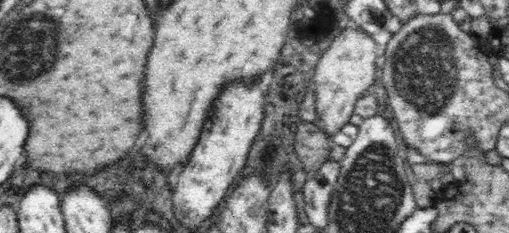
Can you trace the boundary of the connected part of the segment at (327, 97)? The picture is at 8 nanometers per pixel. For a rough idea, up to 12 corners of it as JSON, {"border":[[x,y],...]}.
{"border":[[344,28],[313,71],[317,127],[336,134],[374,85],[381,53]]}

